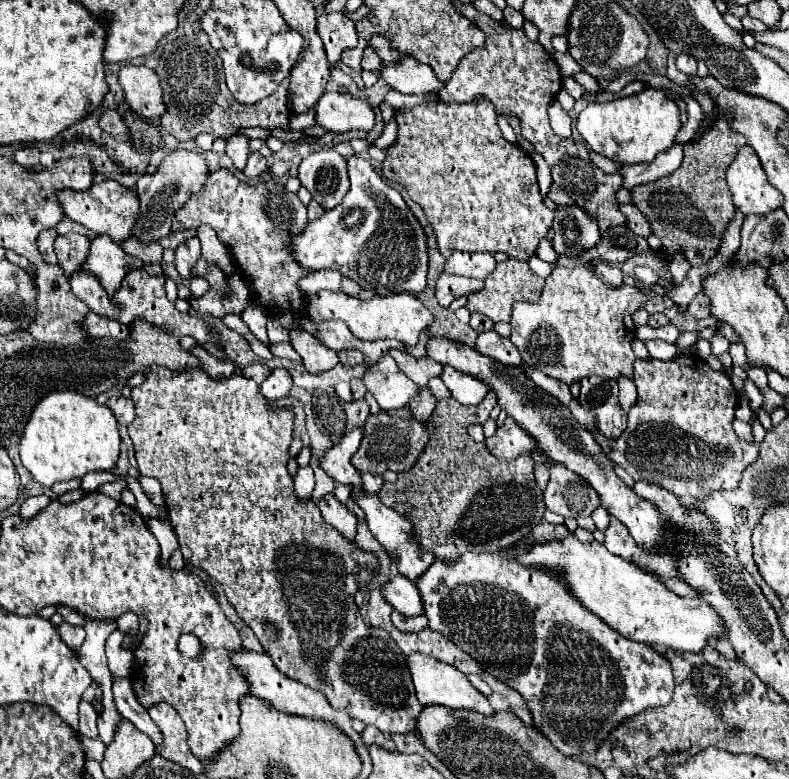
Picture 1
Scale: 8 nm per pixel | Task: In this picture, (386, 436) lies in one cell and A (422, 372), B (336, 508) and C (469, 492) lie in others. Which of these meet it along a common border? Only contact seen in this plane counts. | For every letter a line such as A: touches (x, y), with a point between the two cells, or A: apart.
A: apart
B: apart
C: touches (420, 452)

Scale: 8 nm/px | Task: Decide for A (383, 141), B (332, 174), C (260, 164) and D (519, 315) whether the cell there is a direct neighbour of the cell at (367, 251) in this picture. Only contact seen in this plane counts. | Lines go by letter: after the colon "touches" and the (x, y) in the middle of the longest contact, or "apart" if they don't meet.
A: apart
B: touches (348, 190)
C: apart
D: apart

